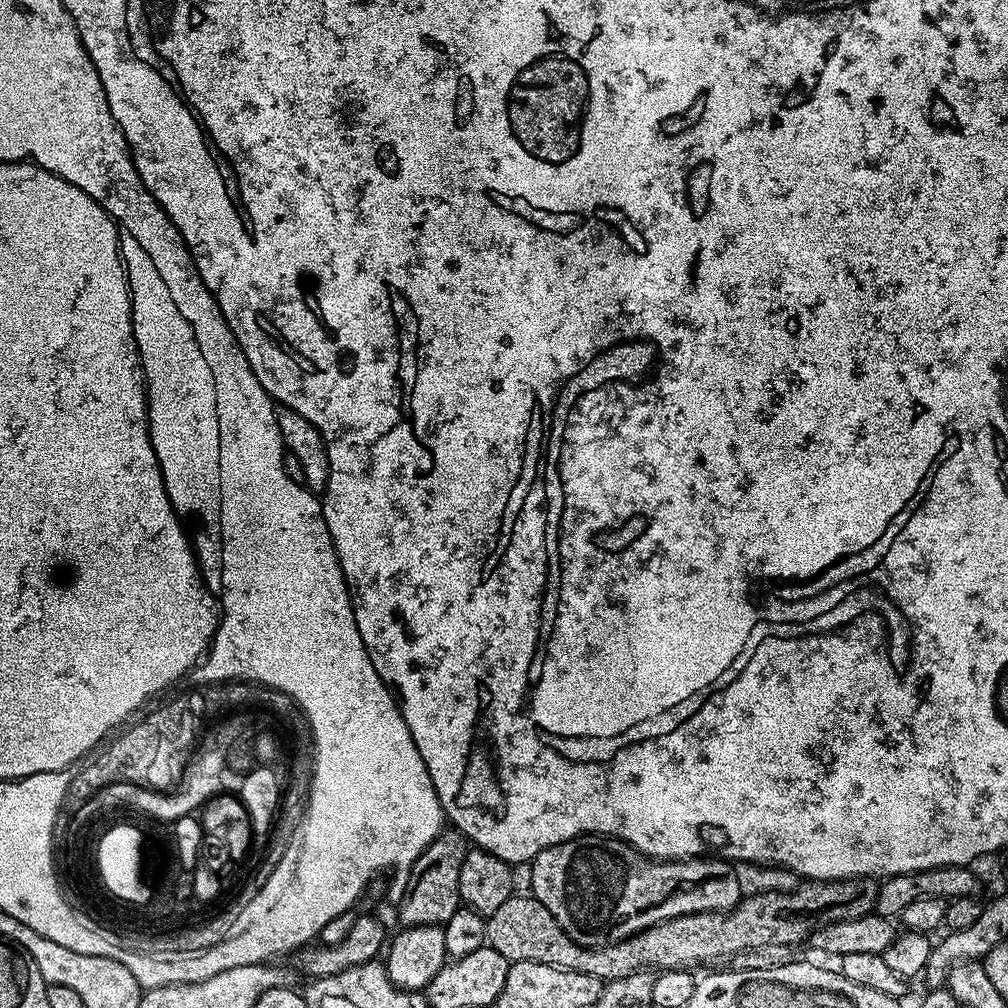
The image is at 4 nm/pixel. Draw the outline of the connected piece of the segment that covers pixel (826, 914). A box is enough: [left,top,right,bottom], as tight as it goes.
[486,878,877,982]

